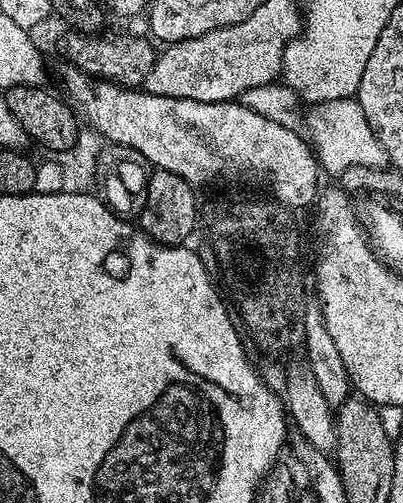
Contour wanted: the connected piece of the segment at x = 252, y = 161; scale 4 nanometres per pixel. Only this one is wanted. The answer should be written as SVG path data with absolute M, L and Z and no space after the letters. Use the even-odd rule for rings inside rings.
M72 65L62 66L61 79L65 82L64 94L83 117L102 135L102 140L119 145L127 145L139 153L154 168L170 171L186 179L188 183L242 183L245 187L258 187L258 192L272 197L284 207L298 209L314 202L319 194L317 175L319 164L311 147L300 134L291 128L276 124L267 117L247 109L238 101L228 103L204 103L179 97L159 97L143 89L119 87L104 81L91 82L87 76Z

